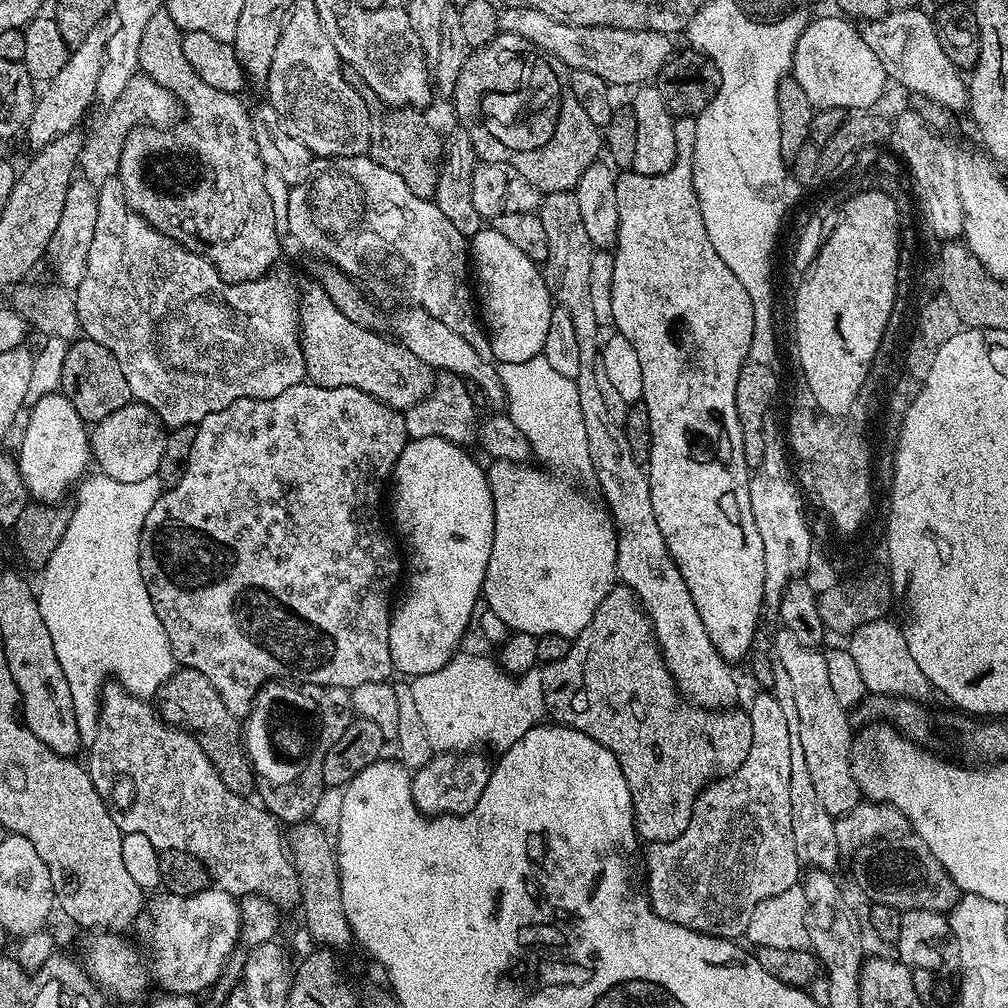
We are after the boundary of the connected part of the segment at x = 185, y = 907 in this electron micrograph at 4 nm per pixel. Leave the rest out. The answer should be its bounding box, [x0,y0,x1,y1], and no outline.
[152,886,240,997]

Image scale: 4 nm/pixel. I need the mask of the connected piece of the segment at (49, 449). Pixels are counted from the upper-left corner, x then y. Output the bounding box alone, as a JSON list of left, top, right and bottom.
[18,390,90,502]

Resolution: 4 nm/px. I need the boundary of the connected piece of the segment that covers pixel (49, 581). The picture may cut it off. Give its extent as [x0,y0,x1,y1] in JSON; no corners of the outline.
[38,475,178,718]

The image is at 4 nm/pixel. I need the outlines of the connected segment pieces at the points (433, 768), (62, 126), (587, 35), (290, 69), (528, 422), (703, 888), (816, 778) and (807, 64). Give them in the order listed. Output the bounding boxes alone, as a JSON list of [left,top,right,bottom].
[[410,754,492,816],[26,27,108,149],[498,8,674,86],[267,2,373,158],[500,354,591,473],[646,706,802,940],[775,630,861,818],[790,15,889,110]]

